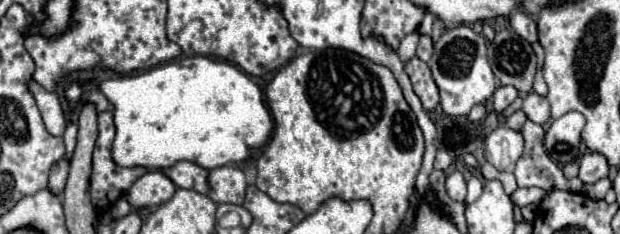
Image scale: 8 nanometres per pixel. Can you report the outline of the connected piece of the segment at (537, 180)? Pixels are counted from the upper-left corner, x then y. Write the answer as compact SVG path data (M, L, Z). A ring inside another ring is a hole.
M527 120L523 126L523 138L525 138L525 150L515 166L515 178L519 188L539 186L543 190L567 190L567 192L583 192L583 184L579 178L567 180L561 172L561 168L547 156L543 138L545 130Z

